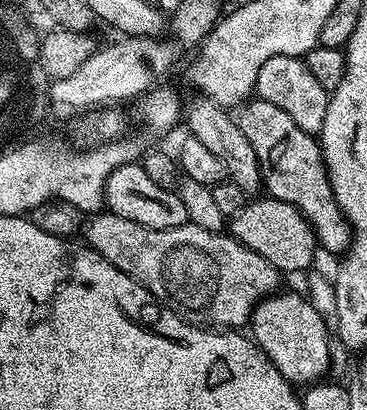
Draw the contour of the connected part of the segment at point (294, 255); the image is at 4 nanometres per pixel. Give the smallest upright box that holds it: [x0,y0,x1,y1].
[227,198,319,273]

